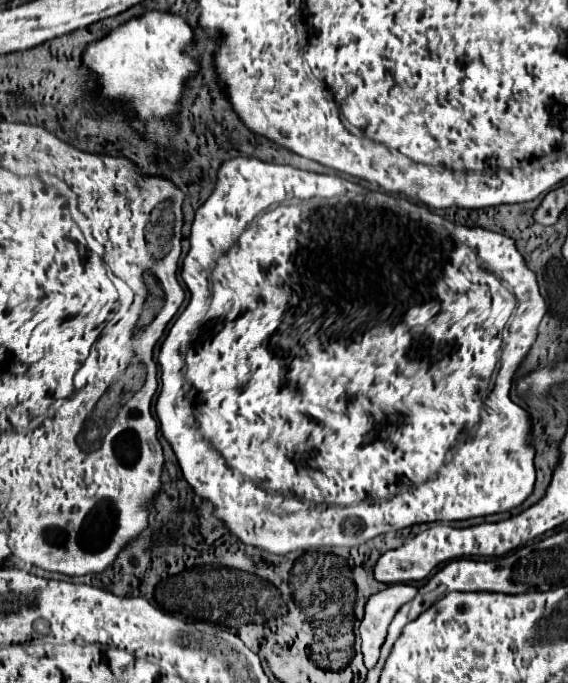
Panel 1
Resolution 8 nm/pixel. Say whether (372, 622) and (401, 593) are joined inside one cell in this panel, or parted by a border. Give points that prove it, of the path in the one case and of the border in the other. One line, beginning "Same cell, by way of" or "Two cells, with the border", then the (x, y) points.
Same cell, by way of (376, 610)

